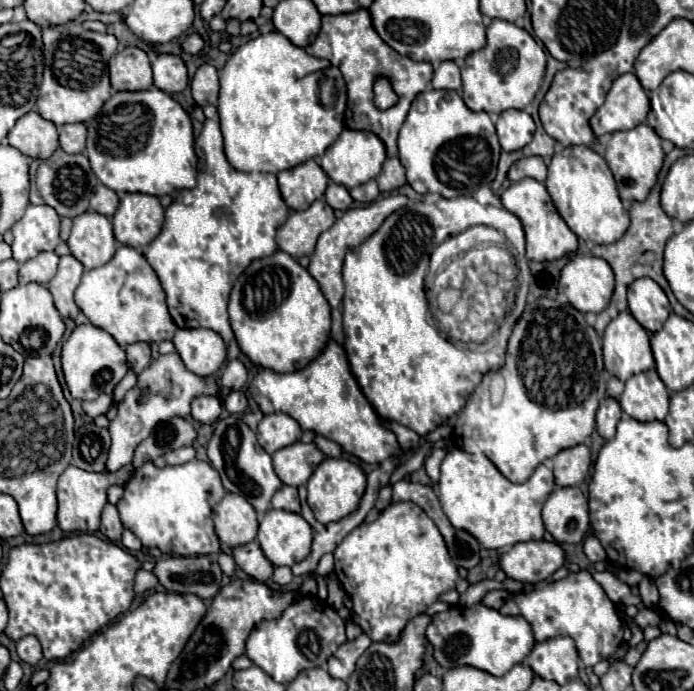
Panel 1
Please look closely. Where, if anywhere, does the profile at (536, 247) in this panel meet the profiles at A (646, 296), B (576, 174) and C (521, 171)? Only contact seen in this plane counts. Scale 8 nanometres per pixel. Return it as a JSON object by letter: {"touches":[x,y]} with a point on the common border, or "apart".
{"A":"apart","B":{"touches":[559,213]},"C":{"touches":[527,177]}}

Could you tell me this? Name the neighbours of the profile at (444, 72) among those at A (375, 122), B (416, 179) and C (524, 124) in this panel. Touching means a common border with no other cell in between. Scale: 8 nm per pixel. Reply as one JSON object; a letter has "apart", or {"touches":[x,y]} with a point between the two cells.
{"A":{"touches":[432,76]},"B":{"touches":[445,89]},"C":"apart"}

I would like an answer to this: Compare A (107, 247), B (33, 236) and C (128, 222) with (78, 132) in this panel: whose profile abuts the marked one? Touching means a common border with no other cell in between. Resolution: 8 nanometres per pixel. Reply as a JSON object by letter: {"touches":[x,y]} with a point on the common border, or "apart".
{"A":"apart","B":"apart","C":"apart"}

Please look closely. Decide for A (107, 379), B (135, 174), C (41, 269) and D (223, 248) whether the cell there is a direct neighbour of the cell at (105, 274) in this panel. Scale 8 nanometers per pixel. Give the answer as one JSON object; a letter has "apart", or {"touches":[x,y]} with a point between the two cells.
{"A":{"touches":[107,332]},"B":"apart","C":"apart","D":{"touches":[162,288]}}

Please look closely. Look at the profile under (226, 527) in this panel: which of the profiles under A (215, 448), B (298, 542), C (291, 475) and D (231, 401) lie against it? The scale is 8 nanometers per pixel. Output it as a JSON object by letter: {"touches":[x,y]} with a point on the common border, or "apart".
{"A":{"touches":[246,499]},"B":{"touches":[257,528]},"C":"apart","D":"apart"}

